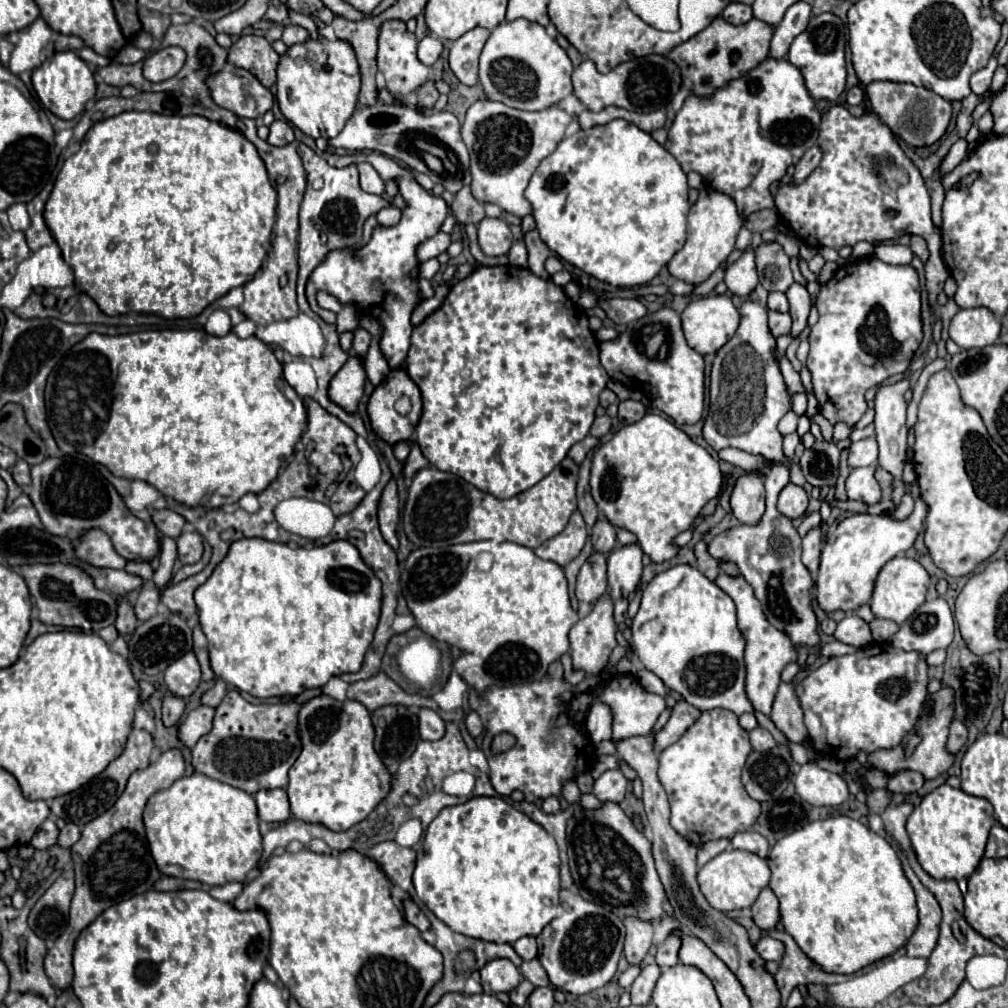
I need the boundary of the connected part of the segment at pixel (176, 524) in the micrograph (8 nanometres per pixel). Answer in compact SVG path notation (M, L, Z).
M152 510L150 516L152 516L152 522L156 524L156 528L164 536L170 536L170 538L178 538L182 532L182 526L186 524L186 520L172 510Z

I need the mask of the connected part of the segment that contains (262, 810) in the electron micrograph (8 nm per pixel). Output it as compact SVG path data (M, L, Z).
M274 788L274 790L260 790L254 794L256 806L258 806L258 816L264 822L284 822L290 816L290 806L288 806L288 796L284 788Z

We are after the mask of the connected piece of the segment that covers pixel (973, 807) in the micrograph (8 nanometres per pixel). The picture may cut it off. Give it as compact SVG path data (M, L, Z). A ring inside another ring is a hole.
M942 784L926 794L906 822L920 866L936 880L968 878L984 856L988 832L996 824L992 814L994 808L988 800L970 796L948 784Z

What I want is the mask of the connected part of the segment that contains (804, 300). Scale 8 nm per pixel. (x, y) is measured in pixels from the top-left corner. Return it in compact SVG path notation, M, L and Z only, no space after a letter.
M794 282L788 292L788 302L790 302L790 314L792 314L792 336L798 336L804 328L806 328L806 318L808 318L808 312L810 312L810 292L806 290L806 284L798 284Z

